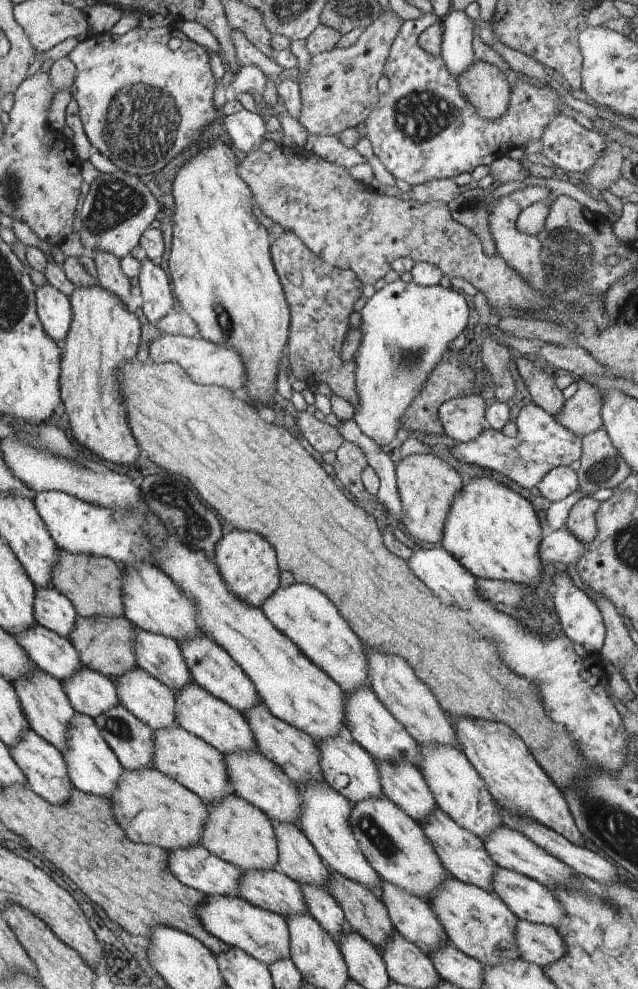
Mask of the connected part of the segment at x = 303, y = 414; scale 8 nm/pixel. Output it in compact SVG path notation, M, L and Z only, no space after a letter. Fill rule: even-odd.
M311 410L300 411L295 421L302 436L318 452L336 452L344 442L338 427L330 425L325 420L316 419Z

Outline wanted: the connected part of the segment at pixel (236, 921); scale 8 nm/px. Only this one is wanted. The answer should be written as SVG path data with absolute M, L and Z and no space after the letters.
M208 896L200 908L196 908L196 916L200 916L204 928L230 947L244 950L246 954L264 962L266 965L276 960L291 960L290 930L285 918L274 912L258 908L245 899L232 896Z

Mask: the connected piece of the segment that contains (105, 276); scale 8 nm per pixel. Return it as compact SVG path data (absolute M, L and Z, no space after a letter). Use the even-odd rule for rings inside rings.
M93 252L99 286L112 292L122 300L122 304L128 304L130 298L130 280L120 268L120 260L108 252Z

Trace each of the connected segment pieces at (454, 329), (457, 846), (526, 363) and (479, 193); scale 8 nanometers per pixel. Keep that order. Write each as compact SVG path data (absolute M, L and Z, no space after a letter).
M396 280L377 290L359 312L362 317L360 348L355 353L356 392L358 404L353 419L360 430L383 448L393 441L400 428L400 419L410 403L422 392L428 376L448 350L450 342L459 336L464 328L471 326L471 300L460 291L444 286L420 286L416 282Z
M439 807L434 808L434 812L428 816L428 820L424 824L420 824L420 826L424 830L424 834L428 836L428 840L435 846L436 854L438 854L440 862L444 864L444 868L449 871L449 875L466 884L478 886L484 892L494 893L492 876L498 870L498 864L492 860L492 856L488 854L478 836L474 836L472 832L458 826Z
M518 358L518 378L526 385L532 401L551 416L556 416L566 398L552 378L552 370L544 363Z
M470 188L447 204L450 214L458 224L474 232L480 240L486 256L496 256L496 242L489 230L489 217L492 206L496 204L494 189Z

